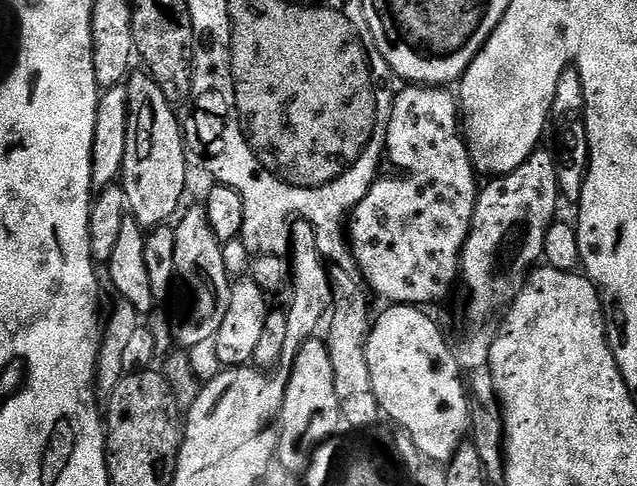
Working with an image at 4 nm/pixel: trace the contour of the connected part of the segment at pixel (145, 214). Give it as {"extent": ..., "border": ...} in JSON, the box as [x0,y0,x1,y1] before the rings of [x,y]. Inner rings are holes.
{"extent":[122,73,186,227],"border":[[[147,73],[129,74],[128,125],[126,127],[126,161],[122,186],[128,198],[131,218],[139,227],[162,227],[177,214],[186,184],[185,134],[181,120],[176,120],[173,104],[158,89]]]}

